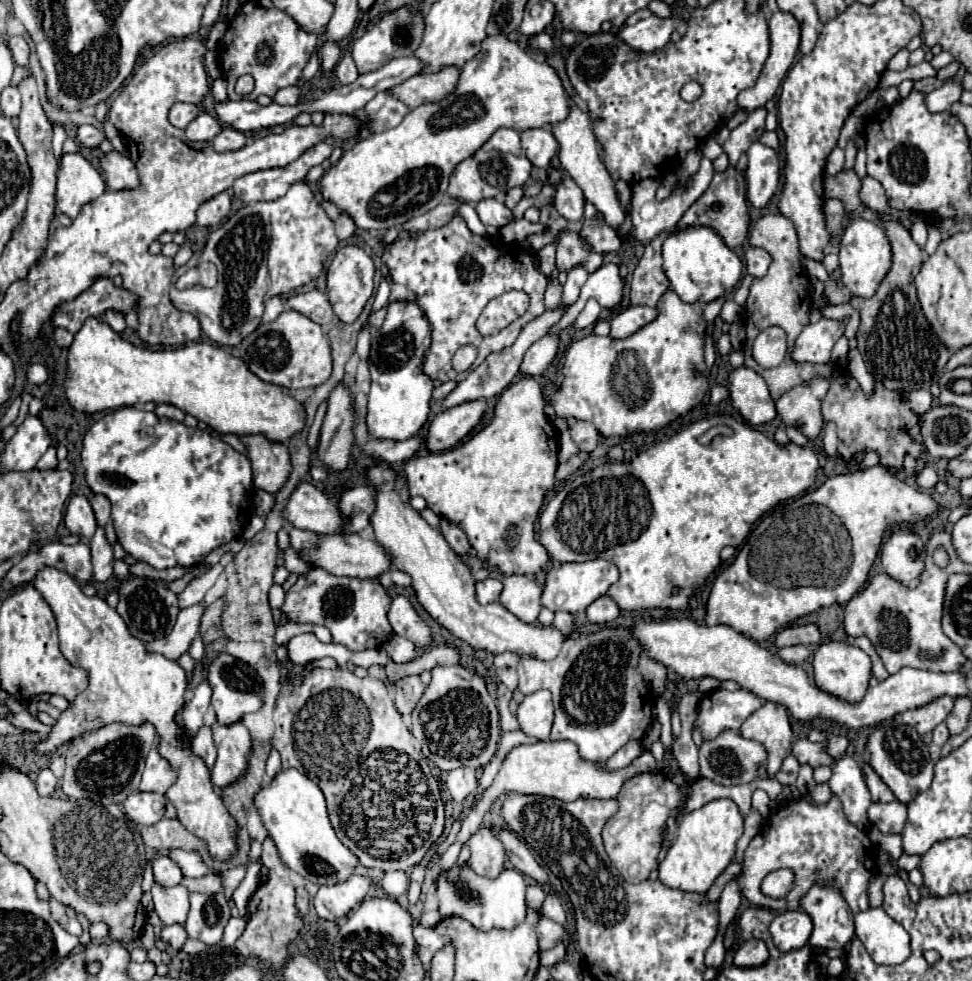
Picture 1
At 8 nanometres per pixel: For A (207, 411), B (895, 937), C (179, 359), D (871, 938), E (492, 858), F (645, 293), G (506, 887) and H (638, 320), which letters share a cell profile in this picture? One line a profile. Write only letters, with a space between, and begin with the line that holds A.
A C
B D
E
F
G
H

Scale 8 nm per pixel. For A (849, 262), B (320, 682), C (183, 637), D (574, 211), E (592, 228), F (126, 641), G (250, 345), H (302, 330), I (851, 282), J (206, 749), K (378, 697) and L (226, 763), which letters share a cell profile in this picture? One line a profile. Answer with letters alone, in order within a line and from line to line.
A I
B K
C
D
E
F
G H
J
L

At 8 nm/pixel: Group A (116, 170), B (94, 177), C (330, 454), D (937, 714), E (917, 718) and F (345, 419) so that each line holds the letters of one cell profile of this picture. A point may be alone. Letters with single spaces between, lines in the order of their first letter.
A
B
C F
D E

